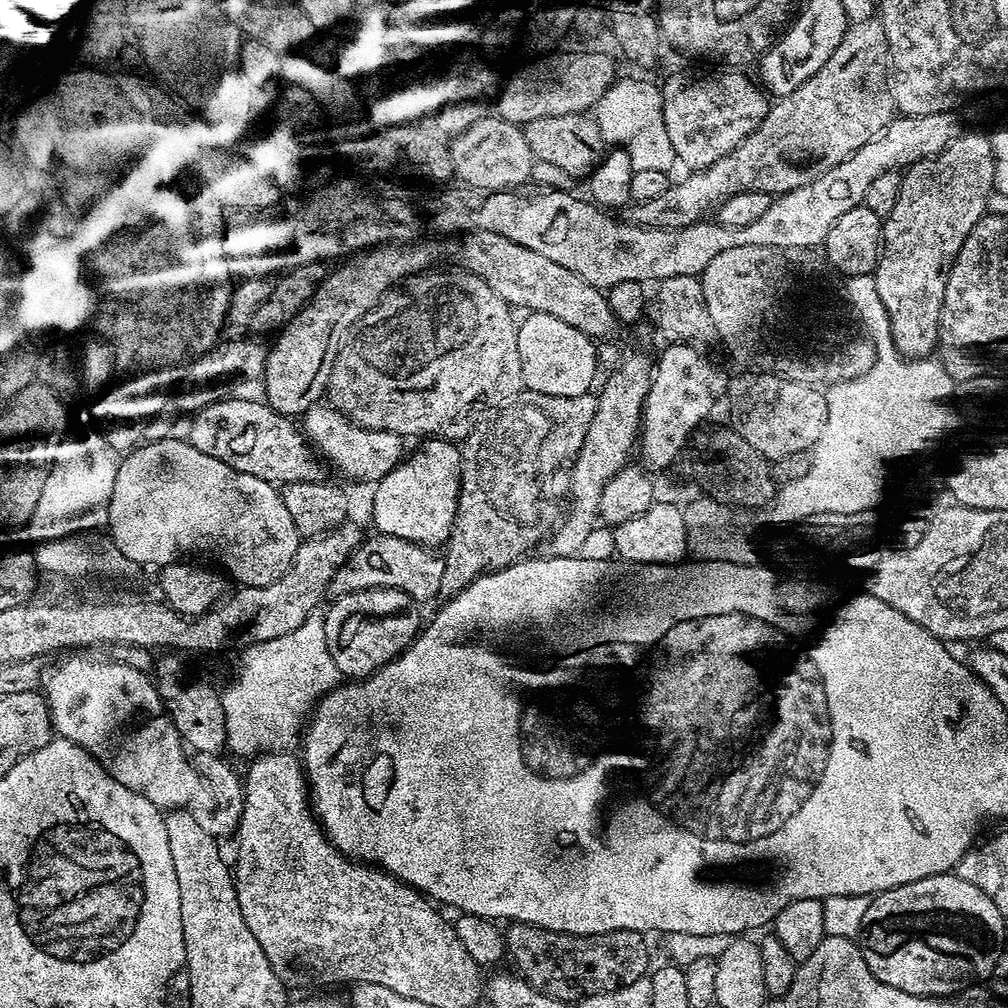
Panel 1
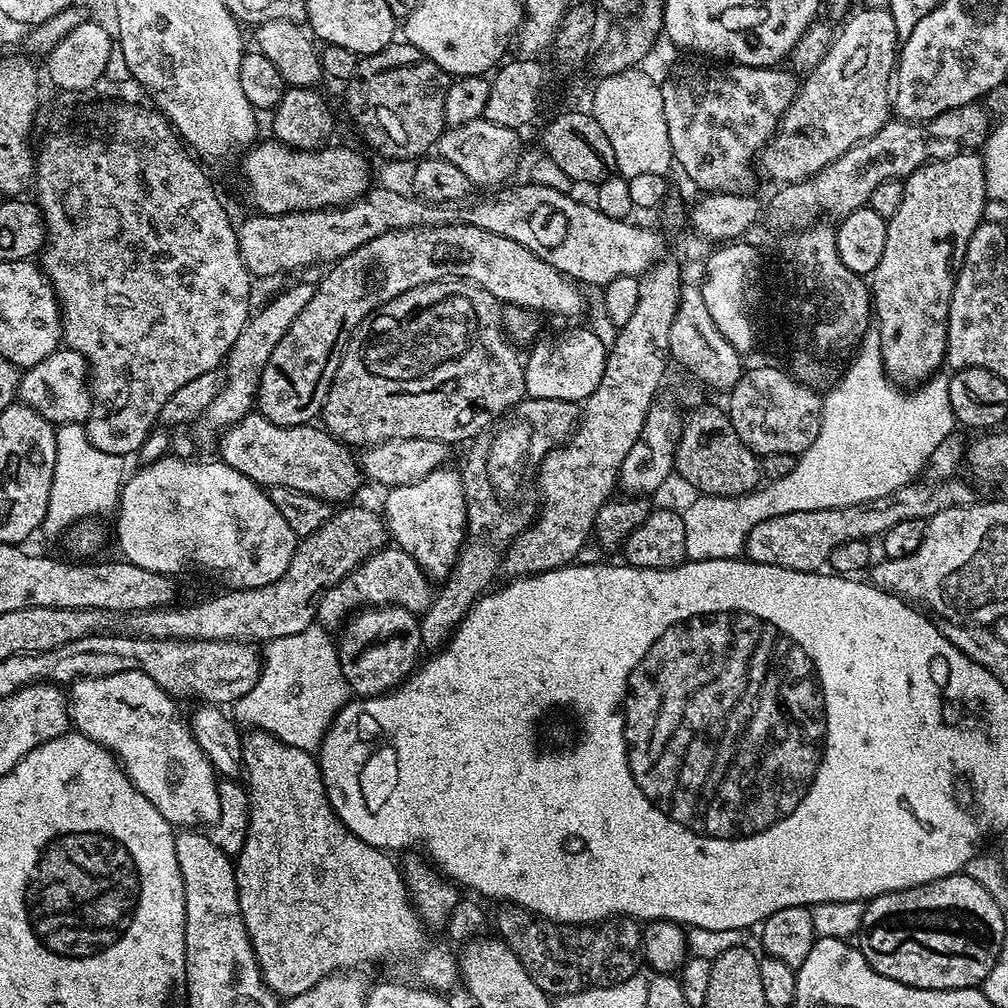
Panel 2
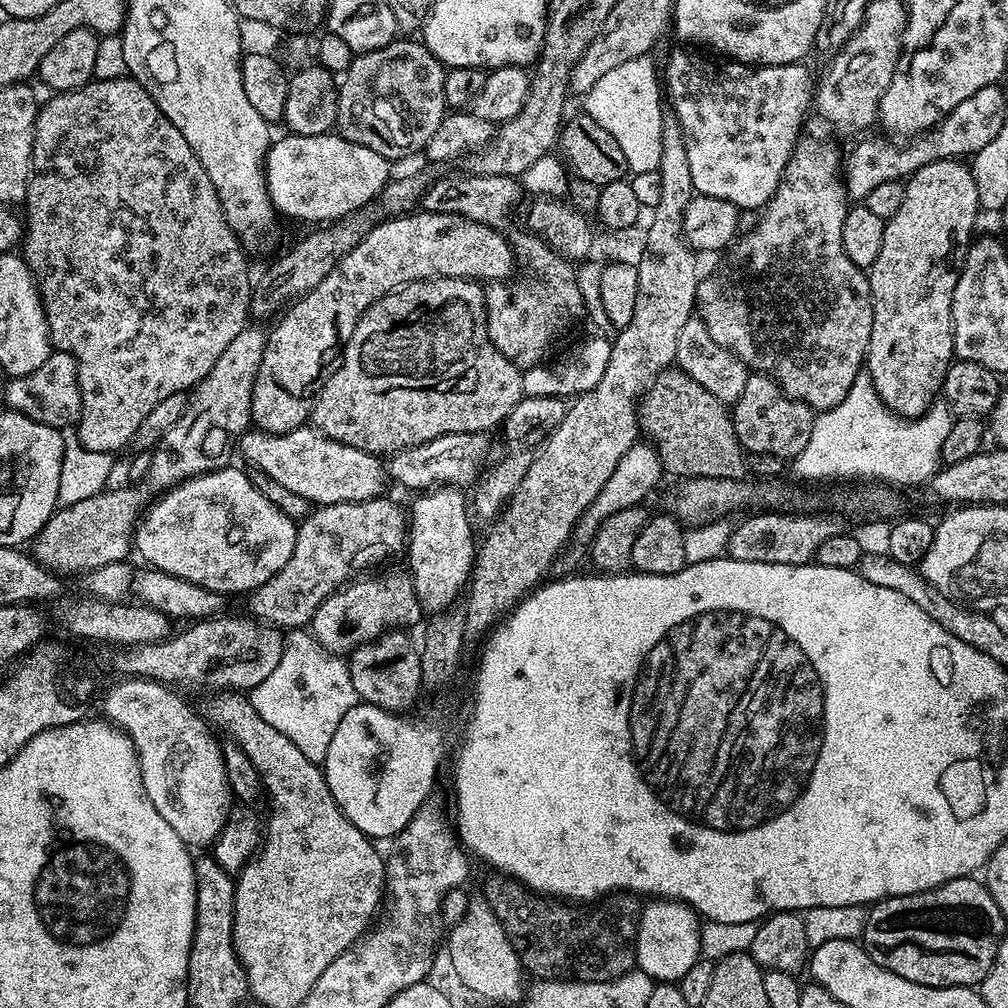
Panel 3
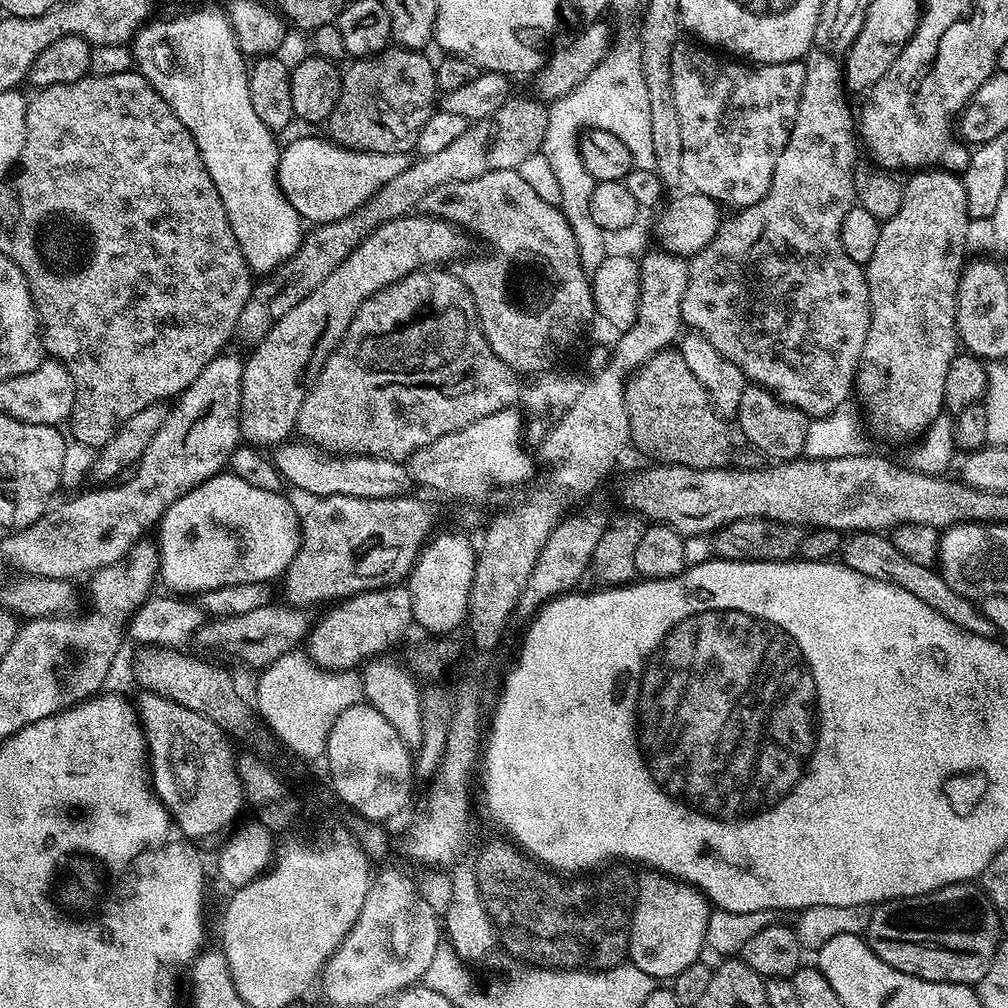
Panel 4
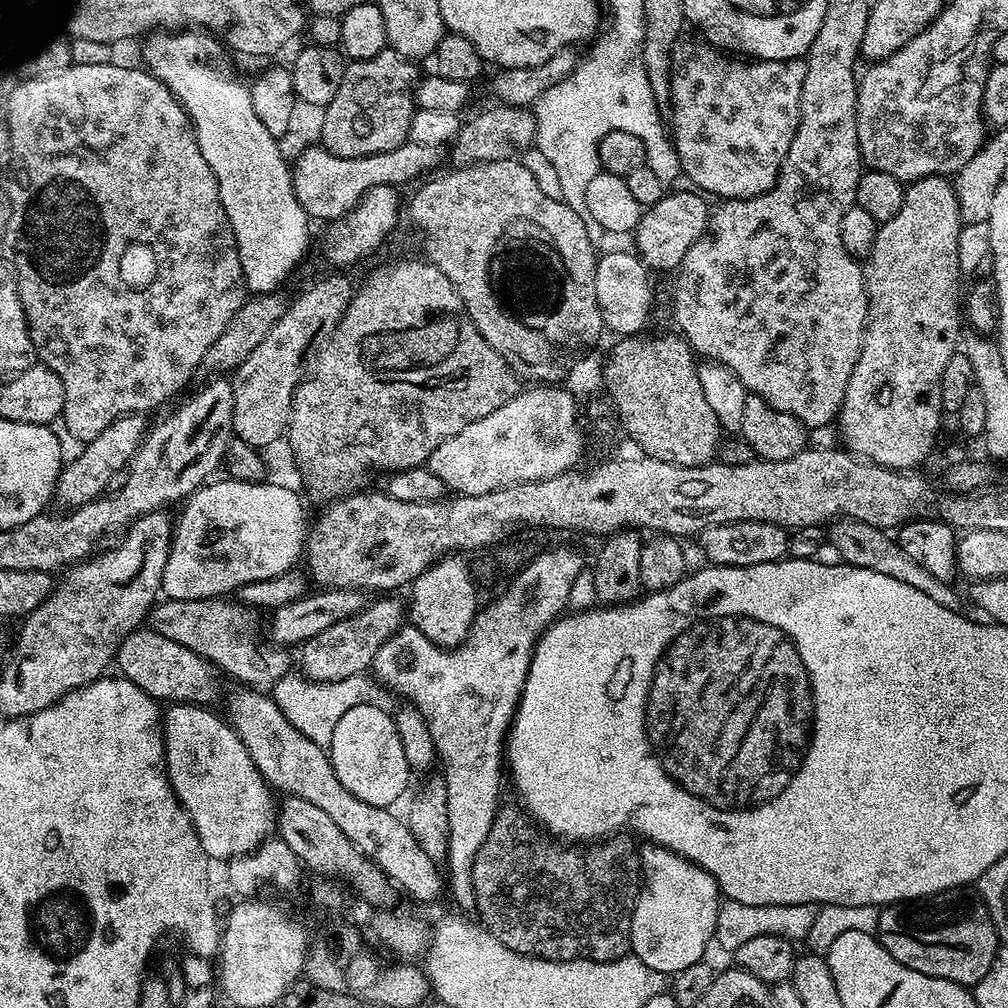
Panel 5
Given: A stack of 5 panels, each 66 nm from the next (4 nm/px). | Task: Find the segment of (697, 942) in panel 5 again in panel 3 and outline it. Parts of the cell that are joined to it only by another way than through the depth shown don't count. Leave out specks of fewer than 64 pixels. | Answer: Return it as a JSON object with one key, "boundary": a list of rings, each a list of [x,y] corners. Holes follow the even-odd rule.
{"boundary":[[[667,898],[653,899],[642,917],[642,927],[636,935],[636,968],[653,982],[679,982],[694,962],[702,959],[700,951],[701,917],[689,904]]]}

